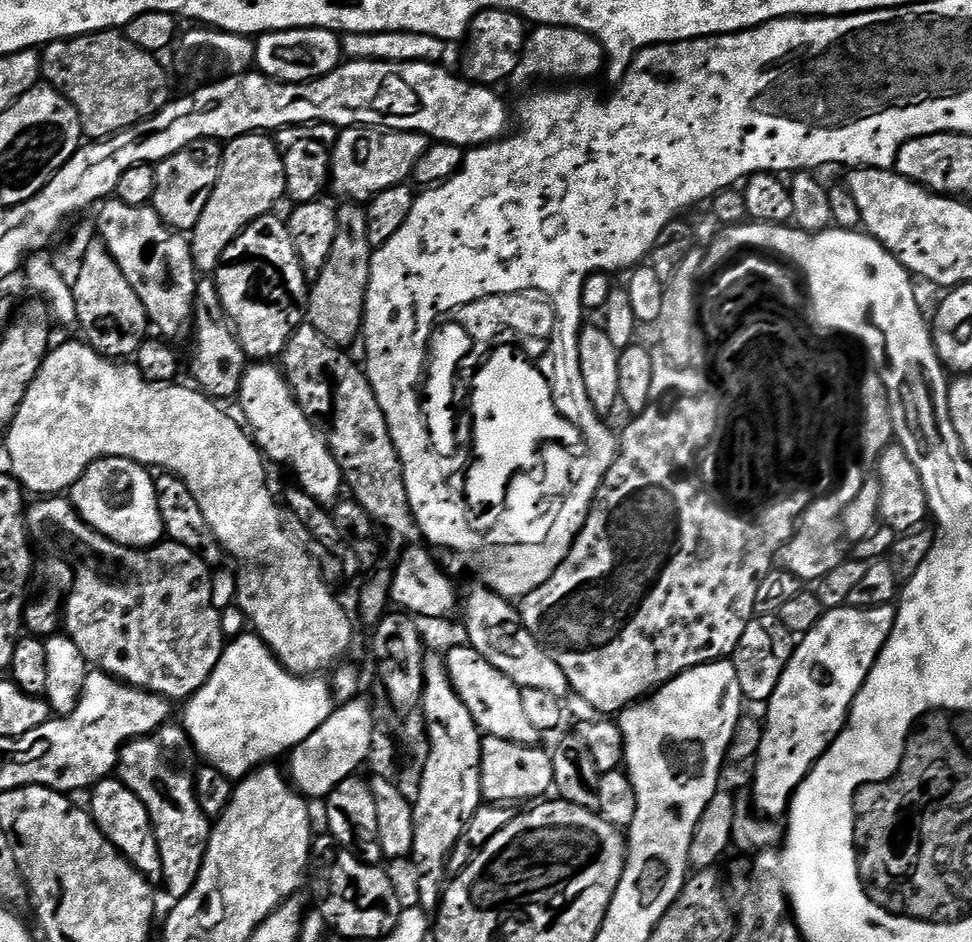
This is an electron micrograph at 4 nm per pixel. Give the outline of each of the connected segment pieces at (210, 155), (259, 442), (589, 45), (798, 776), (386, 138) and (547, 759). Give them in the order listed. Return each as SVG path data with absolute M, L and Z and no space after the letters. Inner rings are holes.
M199 140L155 165L156 185L151 207L156 209L162 222L169 228L181 234L191 233L202 210L206 210L206 202L210 202L210 194L218 182L221 155L221 141Z
M256 362L245 371L238 403L244 411L243 419L251 429L250 435L256 441L256 447L271 463L273 460L276 464L292 467L296 471L297 485L320 504L328 506L339 499L339 492L344 488L341 468L330 452L327 440L300 409L292 387L275 363Z
M536 26L527 33L524 41L524 52L520 56L520 64L516 67L515 83L532 84L535 80L564 80L560 82L588 82L591 76L598 77L605 71L606 57L604 48L593 36L582 30L573 28L549 28Z
M891 604L877 608L830 608L825 611L818 626L814 626L814 630L799 637L782 678L778 678L778 690L774 690L774 694L766 701L768 717L762 720L762 746L754 761L756 781L752 786L758 798L756 804L764 811L761 813L765 817L783 817L788 812L790 801L800 784L812 773L813 766L824 757L825 750L836 741L836 735L848 723L848 713L852 710L856 695L862 690L878 654L886 646L895 621L896 608Z
M357 126L339 133L332 152L330 188L352 202L367 202L382 190L405 183L416 163L426 154L430 141L423 132L393 132Z
M484 736L482 739L482 762L480 763L480 795L487 803L499 804L501 806L515 805L515 800L532 800L528 802L536 802L541 798L547 797L553 791L555 785L554 766L552 765L552 752L546 750L543 752L543 747L533 746L531 744L515 744L514 742L506 742L506 738L494 738L493 736Z

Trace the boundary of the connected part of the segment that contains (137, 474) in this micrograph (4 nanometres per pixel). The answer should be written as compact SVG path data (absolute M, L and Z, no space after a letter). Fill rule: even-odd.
M124 458L96 460L70 489L70 499L78 515L115 544L146 549L156 547L165 539L156 482L143 464Z

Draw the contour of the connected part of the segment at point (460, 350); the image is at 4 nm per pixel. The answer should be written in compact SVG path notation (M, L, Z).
M446 322L439 325L429 344L429 363L424 383L424 417L431 432L432 448L442 460L452 457L458 450L458 422L454 406L456 394L456 372L469 356L476 343L466 330L457 324Z

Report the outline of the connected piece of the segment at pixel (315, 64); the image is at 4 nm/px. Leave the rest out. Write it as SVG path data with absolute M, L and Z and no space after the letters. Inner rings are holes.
M291 28L281 32L265 32L255 41L255 45L255 67L271 80L280 80L284 84L304 84L308 80L321 80L342 63L341 37L328 28Z

